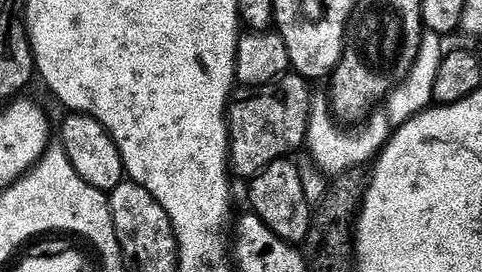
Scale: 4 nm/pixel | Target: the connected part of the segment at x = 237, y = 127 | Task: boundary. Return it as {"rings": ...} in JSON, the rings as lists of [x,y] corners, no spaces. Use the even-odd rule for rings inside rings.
{"rings":[[[287,73],[281,79],[253,89],[233,92],[228,104],[230,152],[228,167],[235,176],[249,181],[261,173],[269,163],[285,159],[306,140],[306,126],[310,123],[310,101],[307,80],[297,73]]]}

